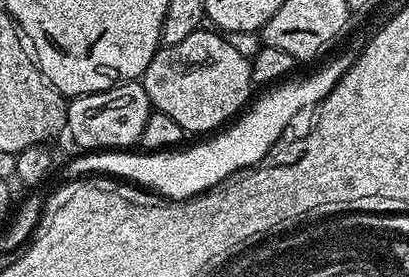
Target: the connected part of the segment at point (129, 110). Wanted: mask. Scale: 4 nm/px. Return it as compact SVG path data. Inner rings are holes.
M140 80L116 85L102 93L88 93L68 102L65 111L67 137L81 151L125 151L140 142L150 112L149 96Z

